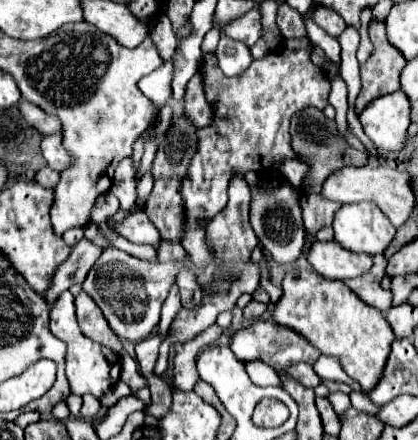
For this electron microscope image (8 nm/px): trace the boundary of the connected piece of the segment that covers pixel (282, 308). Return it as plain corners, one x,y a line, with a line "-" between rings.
313,269
287,271
283,279
283,295
275,303
271,319
305,337
323,355
337,357
343,371
355,379
363,391
371,391
381,379
395,335
385,315
365,305
345,283
325,279

